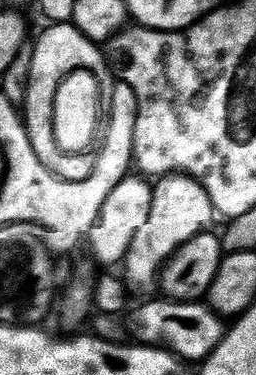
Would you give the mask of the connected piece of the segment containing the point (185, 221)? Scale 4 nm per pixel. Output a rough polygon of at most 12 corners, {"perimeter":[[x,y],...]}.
{"perimeter":[[156,180],[151,217],[123,260],[134,296],[215,220],[201,183]]}

